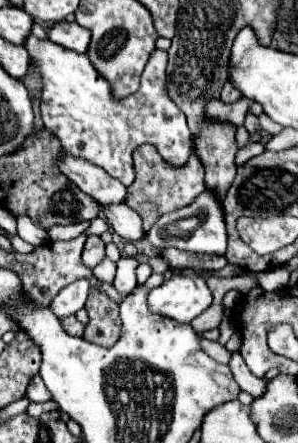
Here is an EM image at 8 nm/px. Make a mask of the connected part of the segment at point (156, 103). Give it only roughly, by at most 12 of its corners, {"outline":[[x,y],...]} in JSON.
{"outline":[[25,47],[41,117],[65,151],[135,181],[133,151],[187,165],[191,133],[165,95],[167,51],[115,99],[87,55]]}

